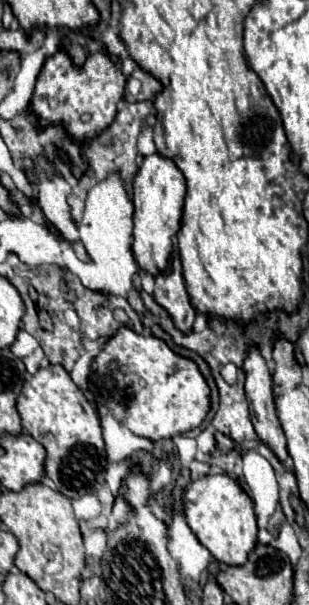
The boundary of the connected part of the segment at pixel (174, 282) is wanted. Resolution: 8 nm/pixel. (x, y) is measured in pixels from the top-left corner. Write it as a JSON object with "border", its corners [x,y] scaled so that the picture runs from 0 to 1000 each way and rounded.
{"border":[[[576,417],[557,420],[550,440],[511,453],[498,460],[505,476],[498,476],[498,496],[537,509],[537,516],[550,519],[563,539],[589,549],[589,552],[615,552],[621,536],[628,536],[628,522],[634,512],[615,502],[602,473],[595,473],[595,460],[589,460],[589,440],[583,440],[583,426]]]}

